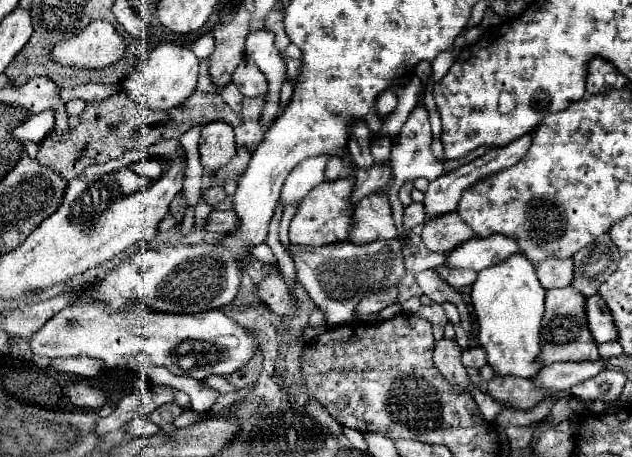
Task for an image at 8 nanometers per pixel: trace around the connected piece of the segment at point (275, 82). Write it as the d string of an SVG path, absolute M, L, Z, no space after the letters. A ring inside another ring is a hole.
M265 27L251 31L247 35L247 57L251 57L257 67L263 71L263 75L267 77L269 82L269 93L267 93L267 101L265 101L265 111L263 111L263 119L261 125L267 129L279 111L279 89L285 83L287 77L287 67L285 61L281 59L281 53L277 51L277 47L273 45L273 33Z

